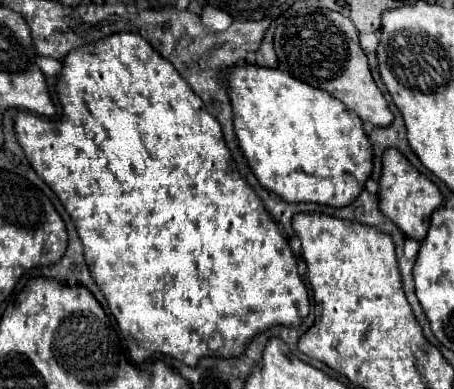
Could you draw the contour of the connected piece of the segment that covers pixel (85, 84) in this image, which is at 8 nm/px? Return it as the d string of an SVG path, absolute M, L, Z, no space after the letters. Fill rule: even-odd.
M118 32L98 40L96 44L72 50L64 58L64 68L56 88L64 116L58 120L48 120L32 116L30 112L20 112L16 116L16 136L36 174L44 178L44 182L62 198L62 202L66 202L66 212L74 220L82 238L84 258L90 268L90 274L108 300L110 312L114 314L118 328L126 338L128 354L133 362L144 362L152 354L160 352L178 358L188 366L196 366L200 358L214 356L214 352L208 350L208 338L214 332L220 332L224 336L224 346L220 348L222 356L242 356L256 334L272 326L294 328L302 324L302 320L310 312L310 300L306 284L298 276L296 258L290 250L288 238L282 236L276 220L264 208L264 202L254 194L250 184L232 166L230 152L224 142L224 134L218 120L204 108L202 100L192 92L192 88L188 88L186 80L176 72L176 68L166 58L162 58L148 44L148 40L132 32Z

